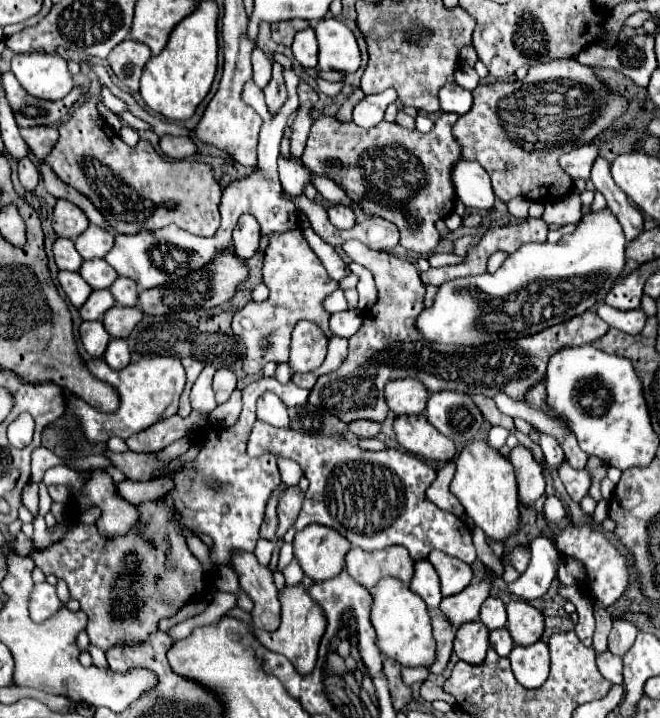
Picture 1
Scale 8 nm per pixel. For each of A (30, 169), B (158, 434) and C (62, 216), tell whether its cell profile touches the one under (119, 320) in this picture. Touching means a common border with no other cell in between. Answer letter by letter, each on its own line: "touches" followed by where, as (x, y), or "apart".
A: apart
B: apart
C: apart

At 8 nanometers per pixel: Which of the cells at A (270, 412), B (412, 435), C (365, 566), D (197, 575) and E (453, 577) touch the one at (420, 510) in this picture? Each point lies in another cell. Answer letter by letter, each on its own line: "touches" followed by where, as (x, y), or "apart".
A: touches (273, 425)
B: touches (414, 455)
C: touches (387, 547)
D: touches (247, 445)
E: touches (448, 555)

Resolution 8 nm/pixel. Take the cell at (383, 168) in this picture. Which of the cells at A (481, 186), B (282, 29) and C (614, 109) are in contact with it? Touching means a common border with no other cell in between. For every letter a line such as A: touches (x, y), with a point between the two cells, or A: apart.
A: touches (450, 179)
B: apart
C: touches (455, 137)

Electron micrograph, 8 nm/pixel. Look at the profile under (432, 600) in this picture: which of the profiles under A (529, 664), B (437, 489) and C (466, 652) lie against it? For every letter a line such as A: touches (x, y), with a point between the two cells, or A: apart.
A: apart
B: apart
C: apart

